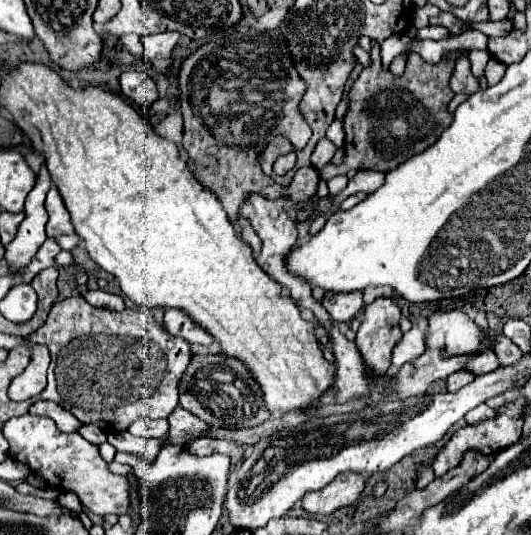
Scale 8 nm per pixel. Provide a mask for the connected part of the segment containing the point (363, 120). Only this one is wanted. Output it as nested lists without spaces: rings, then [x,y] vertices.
[[[375,42],[371,48],[371,60],[373,64],[369,68],[363,68],[349,92],[351,104],[343,120],[347,154],[345,162],[341,166],[327,164],[325,168],[321,168],[319,174],[325,180],[337,174],[347,174],[351,168],[389,172],[407,158],[435,144],[453,120],[453,116],[447,112],[447,104],[453,98],[453,92],[449,88],[449,76],[455,66],[453,62],[429,64],[421,60],[419,54],[409,54],[405,74],[397,78],[391,72],[381,70],[379,44]]]

